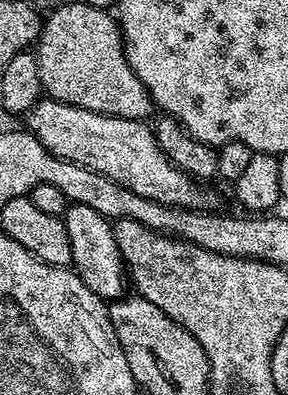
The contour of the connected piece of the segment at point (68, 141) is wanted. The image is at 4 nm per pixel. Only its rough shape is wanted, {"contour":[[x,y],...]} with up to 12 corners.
{"contour":[[51,98],[27,113],[46,150],[162,206],[215,194],[145,121]]}

